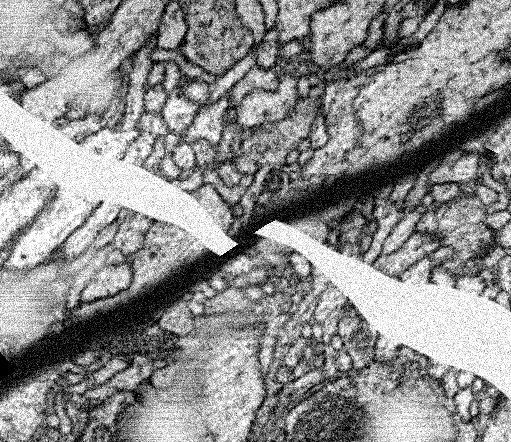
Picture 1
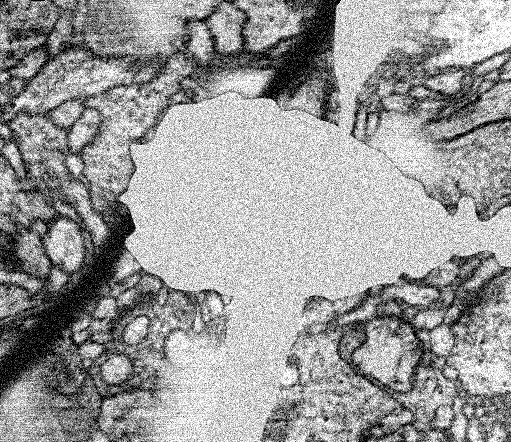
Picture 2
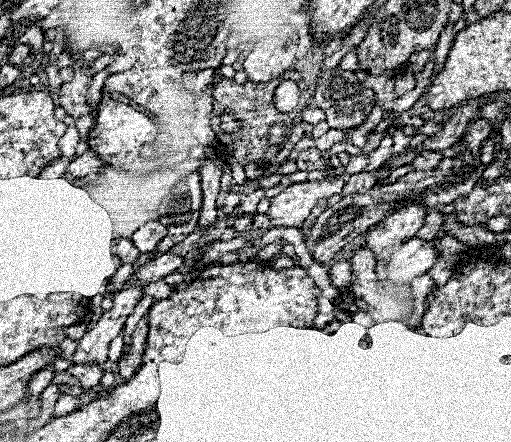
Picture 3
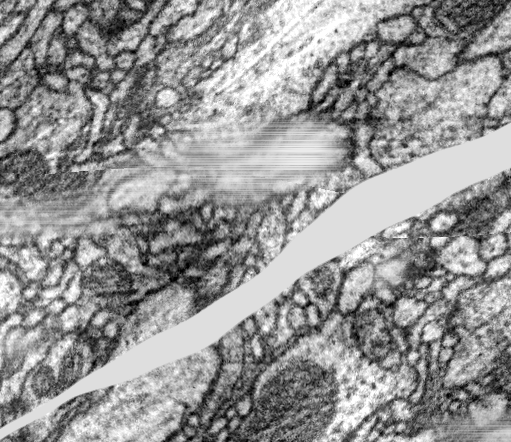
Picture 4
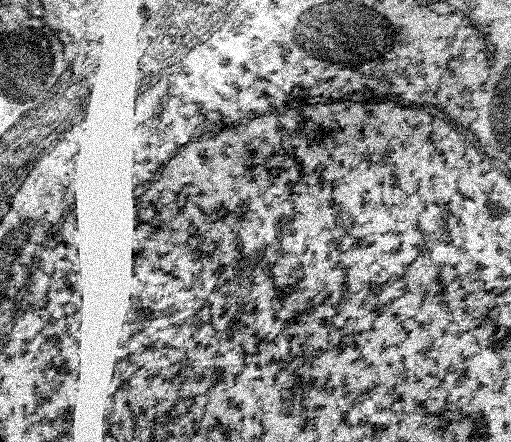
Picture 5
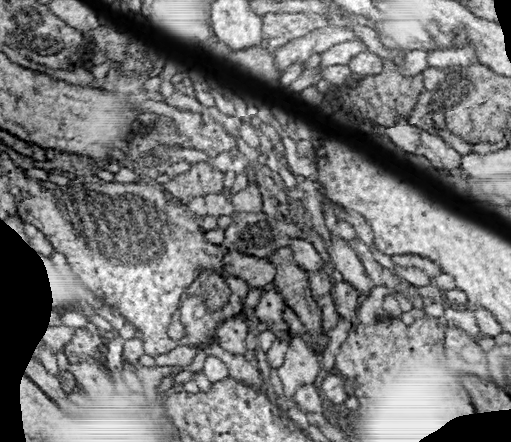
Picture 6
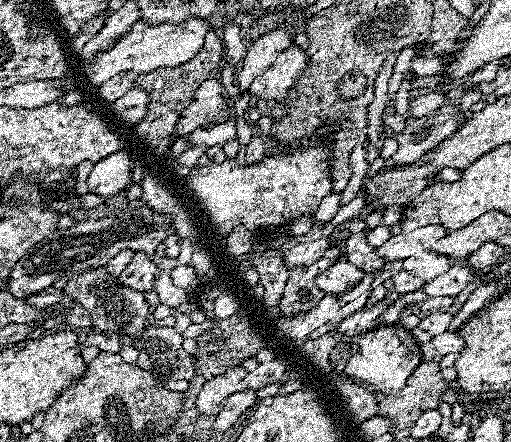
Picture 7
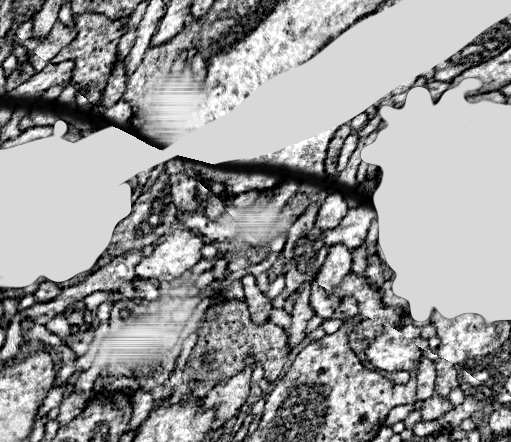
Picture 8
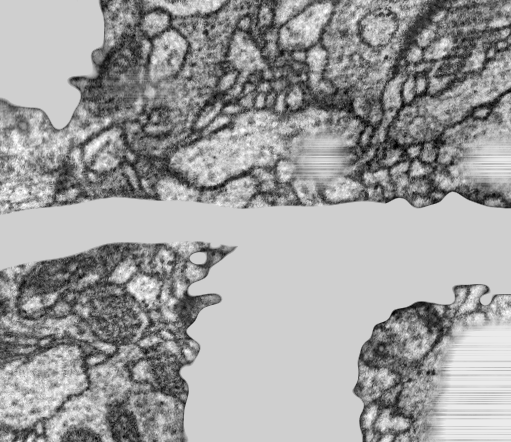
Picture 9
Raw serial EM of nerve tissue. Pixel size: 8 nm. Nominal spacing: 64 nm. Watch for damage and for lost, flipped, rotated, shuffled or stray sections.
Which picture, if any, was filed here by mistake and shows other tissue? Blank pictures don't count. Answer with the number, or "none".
5

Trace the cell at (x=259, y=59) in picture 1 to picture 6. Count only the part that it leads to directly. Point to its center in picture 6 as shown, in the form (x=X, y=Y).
(x=508, y=163)

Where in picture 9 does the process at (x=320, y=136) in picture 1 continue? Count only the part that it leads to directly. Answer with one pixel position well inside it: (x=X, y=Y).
(x=294, y=100)

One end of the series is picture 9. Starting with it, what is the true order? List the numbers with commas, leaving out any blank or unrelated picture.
9, 7, 2, 3, 8, 6, 4, 1

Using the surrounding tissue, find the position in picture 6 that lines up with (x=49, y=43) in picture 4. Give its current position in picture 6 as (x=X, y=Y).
(x=341, y=41)

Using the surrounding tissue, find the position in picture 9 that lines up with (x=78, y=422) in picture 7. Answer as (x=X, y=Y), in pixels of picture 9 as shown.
(x=80, y=426)

